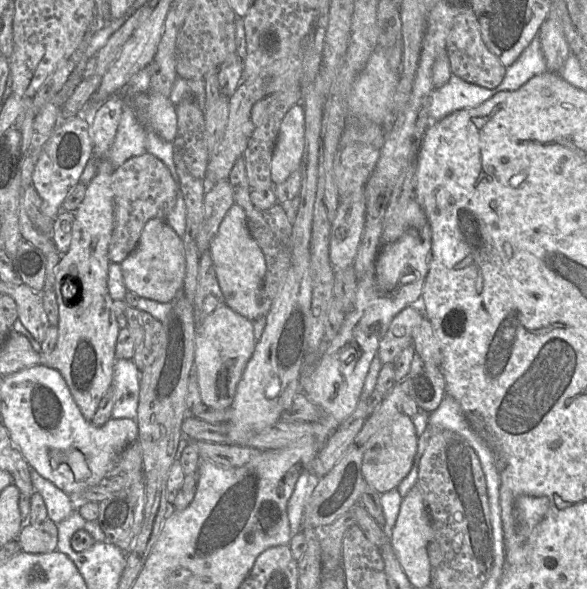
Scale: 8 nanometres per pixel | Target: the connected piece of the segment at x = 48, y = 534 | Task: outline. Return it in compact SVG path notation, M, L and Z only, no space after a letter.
M49 518L39 524L24 523L16 539L23 552L52 552L57 550L58 524Z

